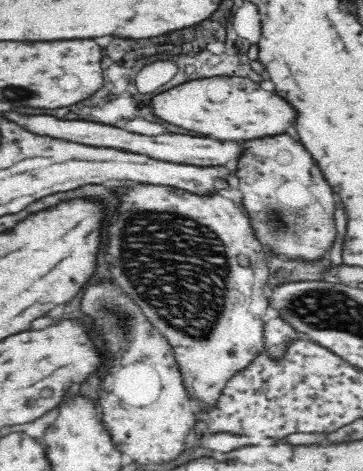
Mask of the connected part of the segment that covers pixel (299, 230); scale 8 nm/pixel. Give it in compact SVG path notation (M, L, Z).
M288 134L242 144L246 150L240 162L236 162L236 176L240 178L240 190L244 196L242 206L264 252L288 262L314 262L328 256L336 240L336 200L312 156Z

